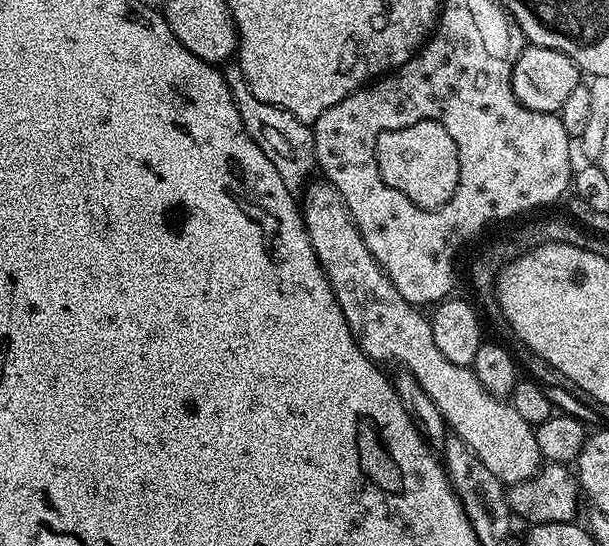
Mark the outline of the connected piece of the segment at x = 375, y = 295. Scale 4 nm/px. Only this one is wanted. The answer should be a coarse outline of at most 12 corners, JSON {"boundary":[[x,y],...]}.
{"boundary":[[326,179],[303,226],[353,339],[400,366],[504,486],[535,476],[533,426],[437,351]]}

